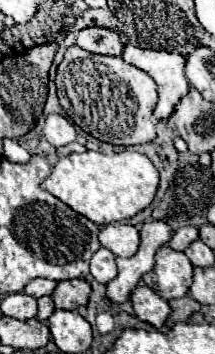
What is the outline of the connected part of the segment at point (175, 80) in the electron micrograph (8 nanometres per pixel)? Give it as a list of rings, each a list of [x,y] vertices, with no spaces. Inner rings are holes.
[[[126,45],[122,59],[142,71],[146,71],[158,85],[160,101],[154,109],[156,119],[170,119],[178,101],[190,91],[188,79],[184,75],[186,59],[180,53],[168,51],[152,51]]]

